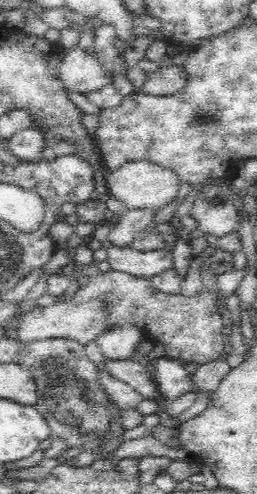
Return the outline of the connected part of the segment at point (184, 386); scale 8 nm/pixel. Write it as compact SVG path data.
M169 357L157 358L153 361L152 371L157 389L167 403L172 403L180 395L192 391L192 376L189 376L188 368Z

